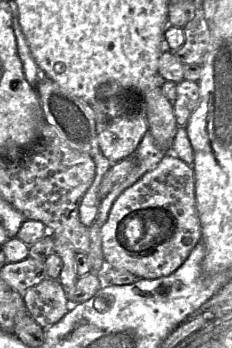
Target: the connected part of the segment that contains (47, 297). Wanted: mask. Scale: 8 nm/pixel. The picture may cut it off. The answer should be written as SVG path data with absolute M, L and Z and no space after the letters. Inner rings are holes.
M45 278L22 296L30 315L43 329L59 322L70 307L59 279Z

